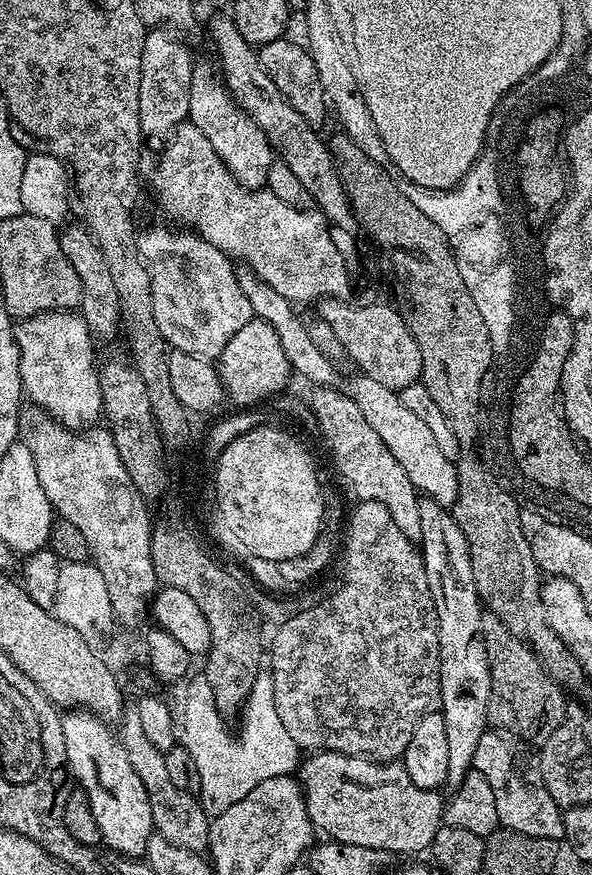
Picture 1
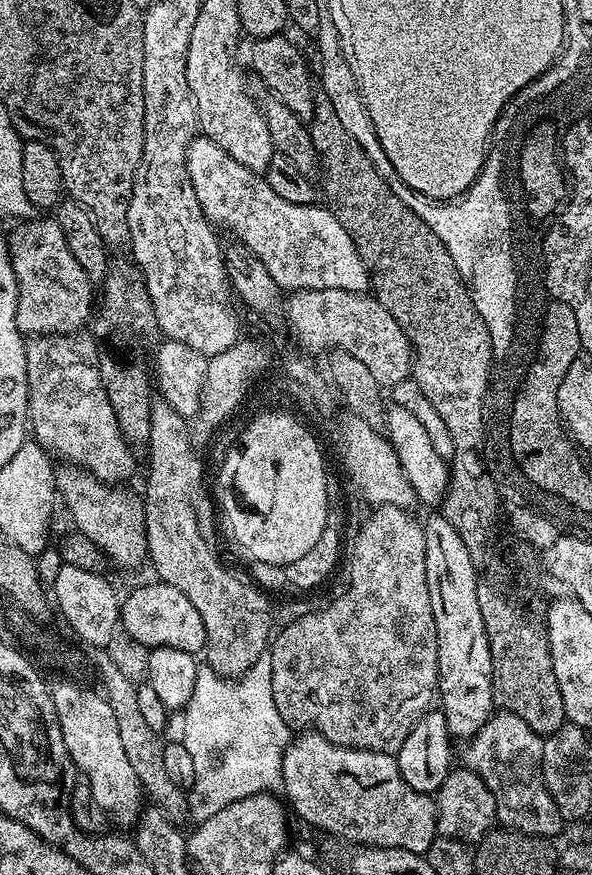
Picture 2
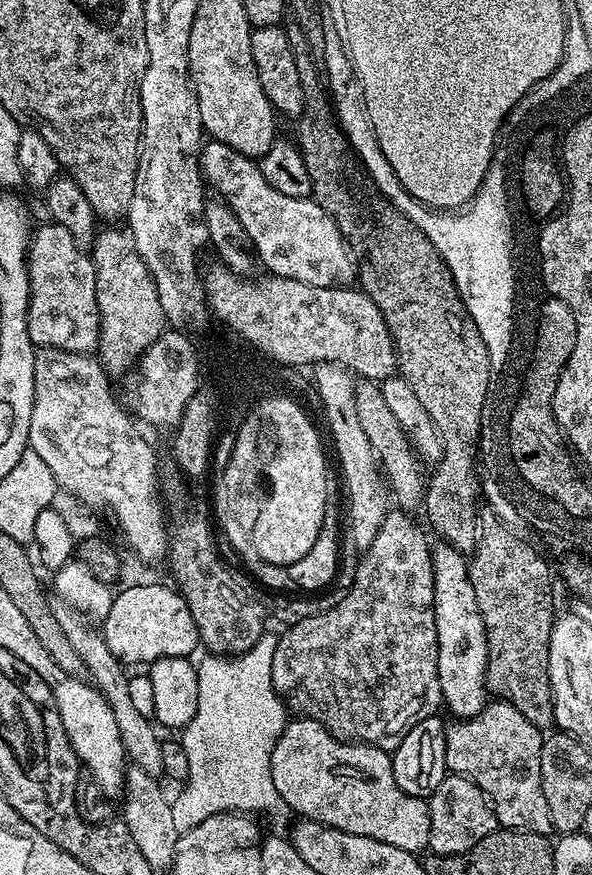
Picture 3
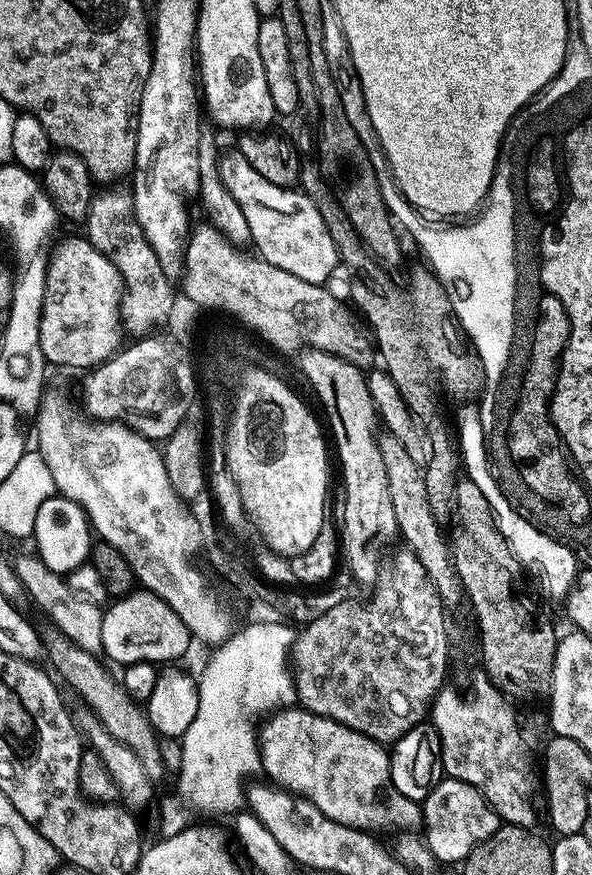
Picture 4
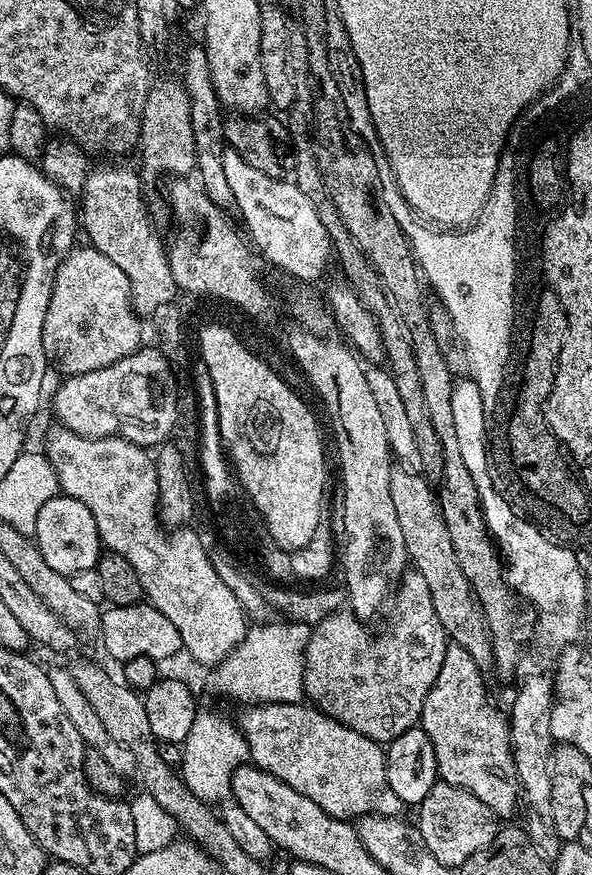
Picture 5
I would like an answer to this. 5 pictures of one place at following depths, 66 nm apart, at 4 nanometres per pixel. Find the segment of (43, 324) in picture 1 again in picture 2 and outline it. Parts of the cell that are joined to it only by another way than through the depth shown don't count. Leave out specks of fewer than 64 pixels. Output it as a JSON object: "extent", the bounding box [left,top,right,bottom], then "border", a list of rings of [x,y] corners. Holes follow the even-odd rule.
{"extent":[26,330,130,482],"border":[[[84,330],[70,336],[34,336],[27,341],[26,370],[30,432],[35,443],[48,449],[53,457],[61,456],[62,459],[72,463],[69,465],[79,466],[95,479],[112,482],[119,472],[124,472],[128,468],[130,445],[121,436],[118,420],[114,418],[114,406],[110,406],[110,398],[106,398],[106,390],[102,386],[98,370],[96,345],[96,341]]]}

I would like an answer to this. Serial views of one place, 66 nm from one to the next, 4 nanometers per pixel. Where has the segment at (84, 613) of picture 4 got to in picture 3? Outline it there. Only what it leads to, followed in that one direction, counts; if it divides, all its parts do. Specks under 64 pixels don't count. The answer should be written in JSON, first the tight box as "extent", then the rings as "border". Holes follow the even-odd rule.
{"extent":[51,598,164,778],"border":[[[56,598],[51,601],[54,619],[64,633],[66,639],[74,645],[74,651],[78,658],[82,658],[85,673],[90,677],[91,683],[106,698],[110,710],[114,710],[114,718],[118,722],[118,730],[122,738],[125,757],[133,765],[140,767],[146,774],[155,778],[164,776],[164,767],[162,766],[162,736],[158,731],[157,725],[149,717],[138,714],[138,710],[130,699],[130,686],[128,685],[129,673],[125,665],[120,663],[114,654],[106,646],[103,635],[96,632],[88,617],[83,616],[74,606],[67,604],[65,600]]]}

